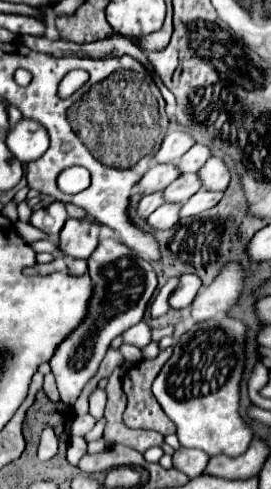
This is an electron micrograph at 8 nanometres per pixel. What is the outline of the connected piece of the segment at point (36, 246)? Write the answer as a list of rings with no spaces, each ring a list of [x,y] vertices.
[[[37,240],[37,242],[31,244],[31,248],[33,248],[35,252],[49,252],[49,254],[53,254],[53,256],[61,256],[61,254],[57,252],[57,244],[51,242],[51,240]]]

